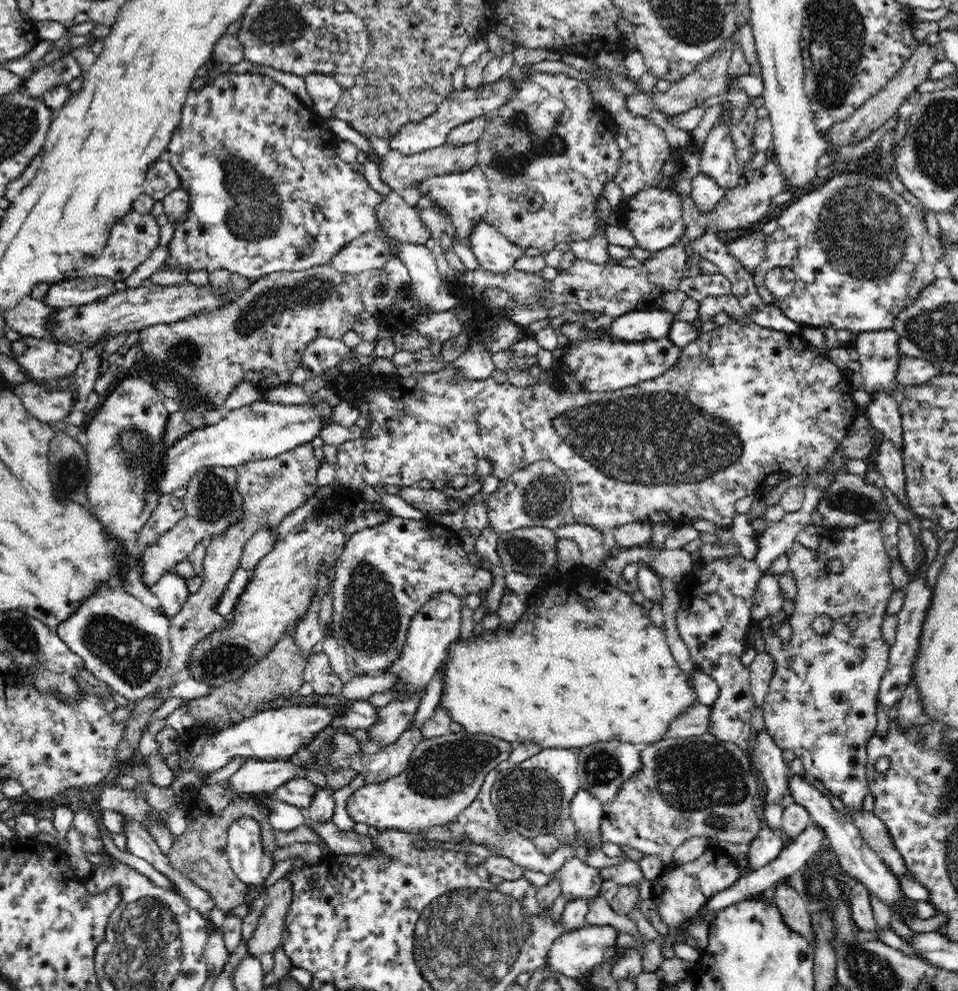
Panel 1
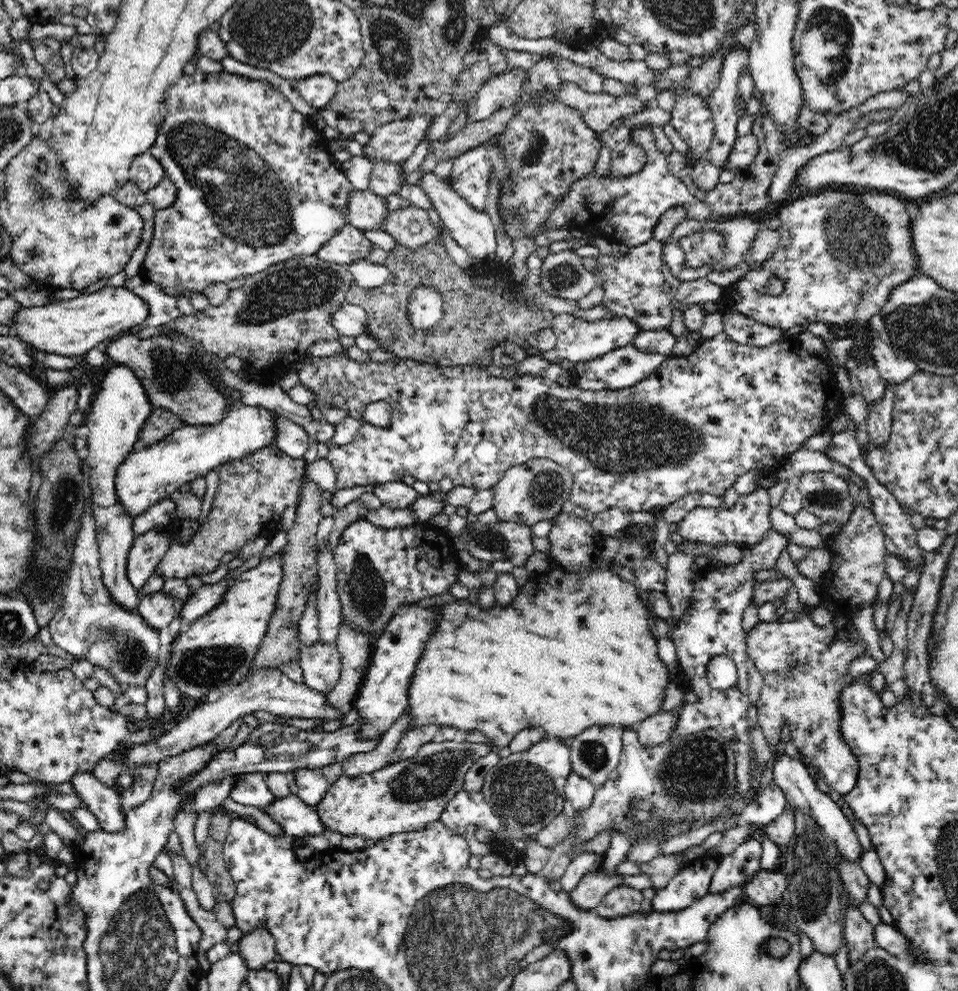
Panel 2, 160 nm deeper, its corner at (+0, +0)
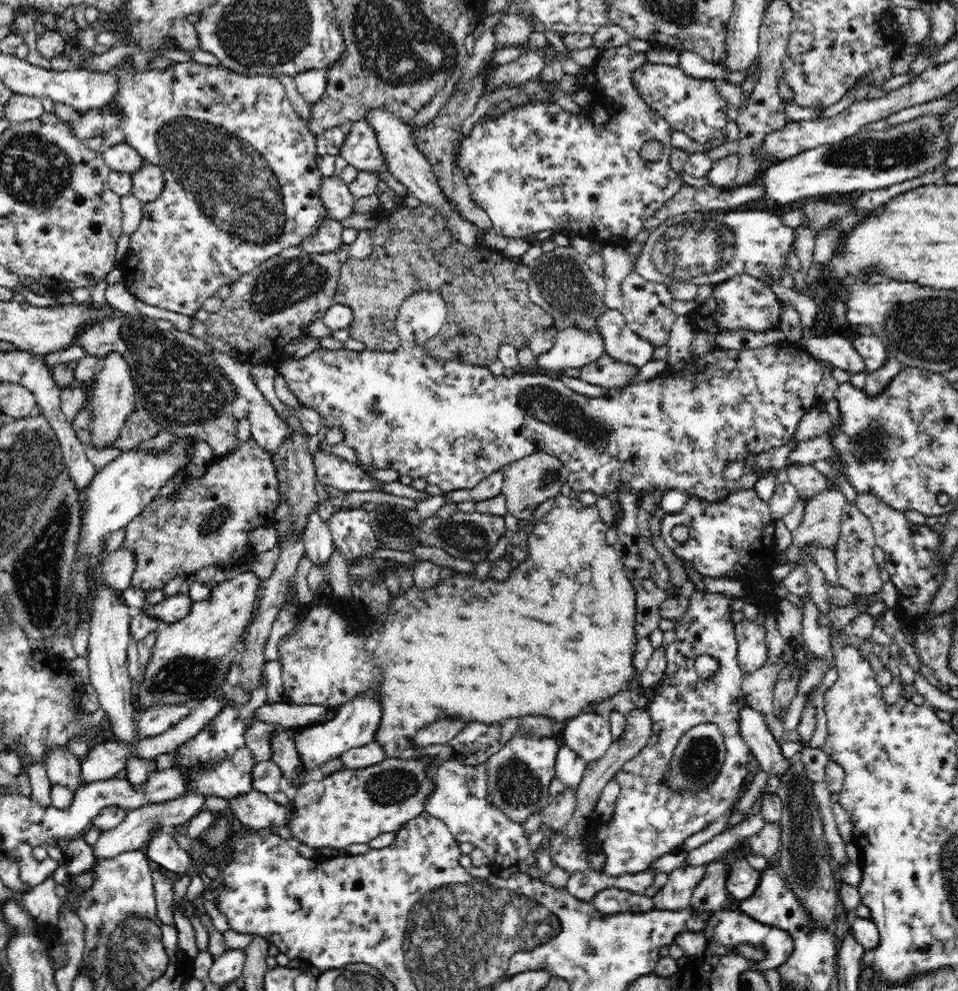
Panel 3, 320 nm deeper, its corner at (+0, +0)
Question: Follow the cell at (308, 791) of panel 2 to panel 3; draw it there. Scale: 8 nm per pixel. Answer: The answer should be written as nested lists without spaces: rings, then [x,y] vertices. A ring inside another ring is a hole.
[[[276,729],[269,739],[272,747],[271,759],[282,769],[283,777],[290,786],[298,788],[311,775],[303,770],[303,764],[290,732]]]

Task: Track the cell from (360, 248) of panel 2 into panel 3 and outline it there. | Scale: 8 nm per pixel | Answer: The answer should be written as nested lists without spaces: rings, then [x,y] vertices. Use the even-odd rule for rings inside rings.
[[[324,219],[315,235],[307,236],[299,247],[310,254],[336,253],[344,245],[341,239],[343,226],[340,221]]]

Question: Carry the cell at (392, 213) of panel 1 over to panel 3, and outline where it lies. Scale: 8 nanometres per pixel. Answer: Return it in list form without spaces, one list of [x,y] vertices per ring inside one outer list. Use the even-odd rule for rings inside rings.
[[[340,177],[324,178],[319,186],[319,196],[330,219],[341,221],[354,214],[352,204],[358,198],[355,198],[348,188],[348,183]]]

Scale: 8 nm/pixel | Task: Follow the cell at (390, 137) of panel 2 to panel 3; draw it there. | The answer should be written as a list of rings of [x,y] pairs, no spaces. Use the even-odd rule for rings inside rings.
[[[365,120],[353,123],[339,153],[349,166],[360,171],[387,171],[386,159],[379,149],[377,134]]]

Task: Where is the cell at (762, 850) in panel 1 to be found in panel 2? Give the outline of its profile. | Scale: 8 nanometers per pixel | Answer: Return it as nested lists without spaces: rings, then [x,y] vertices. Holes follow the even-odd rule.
[[[748,838],[740,844],[732,854],[720,857],[720,866],[712,876],[712,884],[708,887],[710,894],[726,892],[744,884],[756,871],[760,871],[762,842]]]

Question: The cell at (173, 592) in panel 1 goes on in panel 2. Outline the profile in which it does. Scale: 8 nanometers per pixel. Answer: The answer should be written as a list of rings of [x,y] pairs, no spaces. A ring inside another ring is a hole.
[[[161,590],[154,594],[143,595],[137,606],[137,613],[148,626],[160,632],[168,630],[176,616],[176,598],[168,596]]]

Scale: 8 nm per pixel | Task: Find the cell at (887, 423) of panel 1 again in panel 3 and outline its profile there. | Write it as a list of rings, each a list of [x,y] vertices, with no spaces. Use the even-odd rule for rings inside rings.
[[[842,332],[831,335],[823,333],[816,337],[806,336],[798,340],[798,343],[816,361],[830,362],[833,367],[847,371],[849,374],[868,373],[862,357]]]

